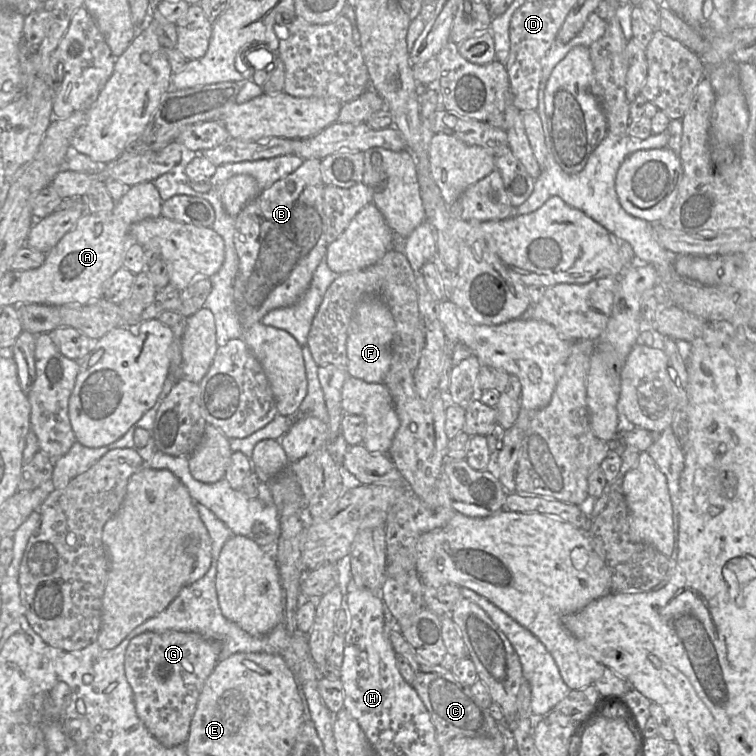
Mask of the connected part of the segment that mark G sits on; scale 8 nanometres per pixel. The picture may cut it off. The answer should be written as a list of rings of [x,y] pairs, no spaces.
[[[179,631],[146,632],[130,642],[125,653],[125,675],[134,694],[136,713],[163,746],[185,744],[199,694],[219,661],[220,649],[215,641]]]

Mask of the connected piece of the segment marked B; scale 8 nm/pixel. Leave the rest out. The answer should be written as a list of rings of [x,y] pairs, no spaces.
[[[305,159],[294,172],[262,190],[237,215],[234,241],[239,267],[234,297],[244,331],[262,322],[270,311],[295,304],[309,288],[328,246],[324,188],[321,160]]]

